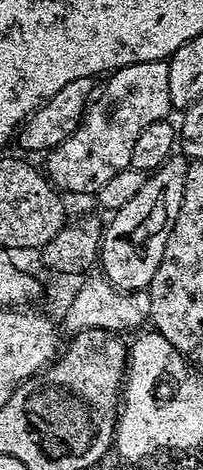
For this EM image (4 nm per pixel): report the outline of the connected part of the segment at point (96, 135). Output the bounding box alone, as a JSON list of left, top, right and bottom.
[44,62,172,196]

